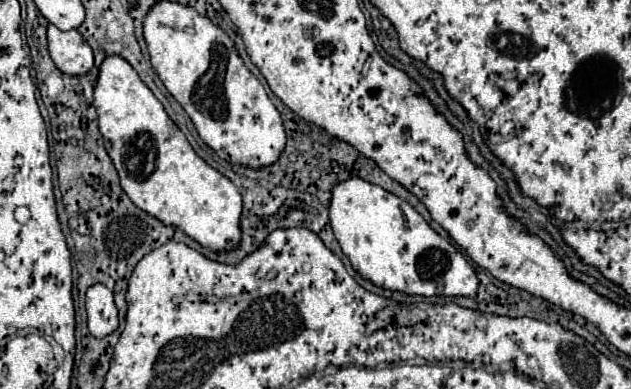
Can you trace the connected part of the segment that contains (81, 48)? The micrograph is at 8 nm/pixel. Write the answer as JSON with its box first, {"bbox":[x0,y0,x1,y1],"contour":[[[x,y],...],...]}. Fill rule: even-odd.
{"bbox":[47,24,93,76],"contour":[[[51,24],[47,30],[47,40],[49,54],[63,74],[81,76],[93,68],[93,50],[77,30],[63,32]]]}

